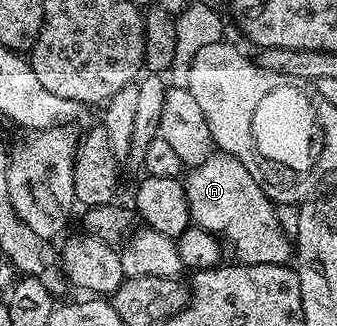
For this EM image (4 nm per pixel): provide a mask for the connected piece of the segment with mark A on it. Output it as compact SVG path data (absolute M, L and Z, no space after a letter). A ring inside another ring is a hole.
M214 153L184 176L192 226L220 237L237 263L283 263L291 259L291 239L281 228L278 208L235 157Z

